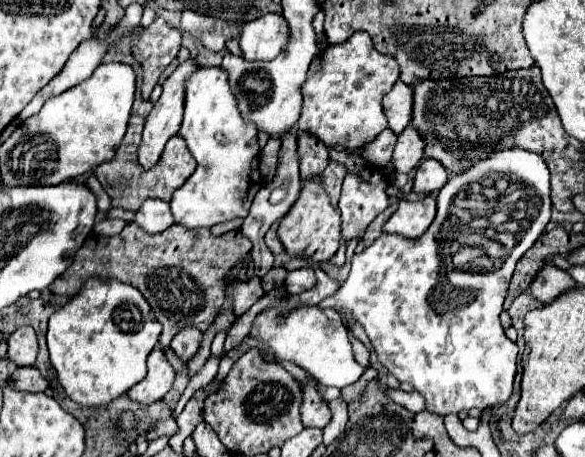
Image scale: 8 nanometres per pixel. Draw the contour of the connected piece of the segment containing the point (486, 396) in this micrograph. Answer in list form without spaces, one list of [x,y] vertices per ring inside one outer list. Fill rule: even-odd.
[[[509,148],[489,156],[487,160],[479,160],[471,168],[467,168],[459,176],[451,176],[449,182],[437,194],[437,216],[427,232],[415,240],[405,240],[405,236],[381,234],[369,248],[353,256],[353,266],[347,280],[341,288],[319,302],[321,308],[335,308],[337,312],[351,312],[353,318],[365,328],[373,350],[379,362],[393,374],[399,382],[409,382],[415,390],[425,398],[427,412],[435,412],[439,416],[459,414],[461,410],[479,408],[485,410],[489,406],[503,404],[509,400],[513,392],[513,380],[517,374],[517,344],[511,342],[503,326],[499,322],[501,306],[507,294],[509,280],[513,276],[517,260],[533,246],[533,242],[545,230],[551,218],[551,174],[543,158],[533,152],[521,148]],[[479,182],[481,186],[495,186],[499,192],[505,192],[511,182],[523,184],[527,190],[517,194],[517,214],[513,218],[527,218],[525,232],[513,238],[513,244],[497,242],[487,238],[485,234],[463,234],[457,228],[457,216],[453,210],[455,198],[467,194],[469,186]]]

